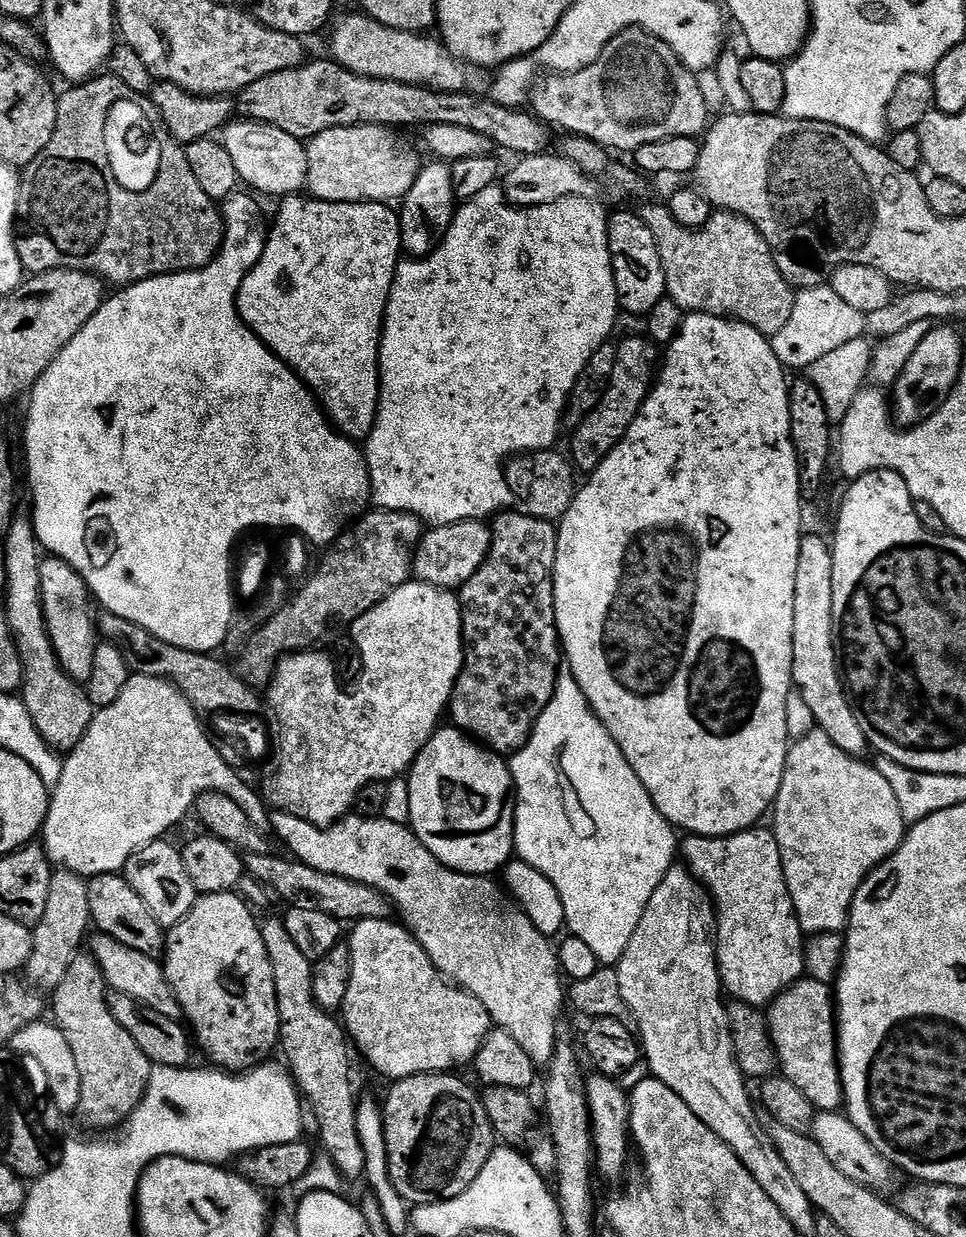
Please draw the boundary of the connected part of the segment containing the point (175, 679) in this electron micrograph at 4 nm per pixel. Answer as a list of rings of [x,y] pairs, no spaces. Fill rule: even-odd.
[[[112,613],[103,615],[104,622],[101,626],[102,632],[109,641],[118,644],[124,653],[131,667],[141,675],[158,676],[163,680],[171,680],[180,689],[186,699],[190,702],[191,708],[197,714],[204,712],[222,712],[221,714],[256,714],[262,704],[256,701],[253,685],[247,679],[235,676],[226,665],[212,654],[203,652],[191,652],[182,650],[178,646],[170,646],[169,643],[162,642],[149,634],[140,626],[135,626],[132,622],[118,618]]]

